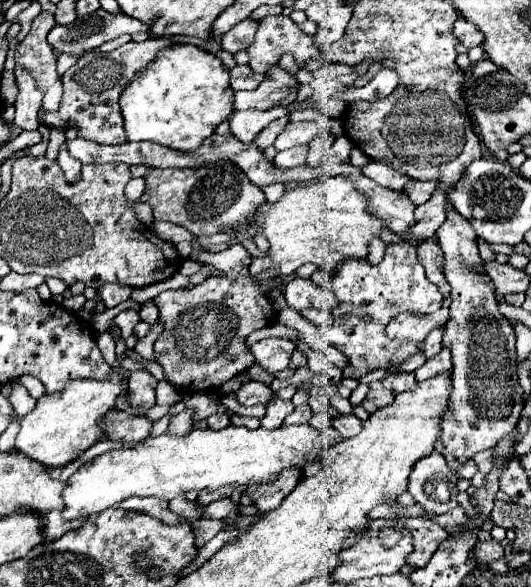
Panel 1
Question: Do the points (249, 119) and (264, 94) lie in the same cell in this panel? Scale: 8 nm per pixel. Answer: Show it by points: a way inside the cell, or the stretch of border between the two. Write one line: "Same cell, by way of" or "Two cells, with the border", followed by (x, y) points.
Two cells, with the border (235, 111), (249, 109), (269, 110), (270, 108), (279, 105)

